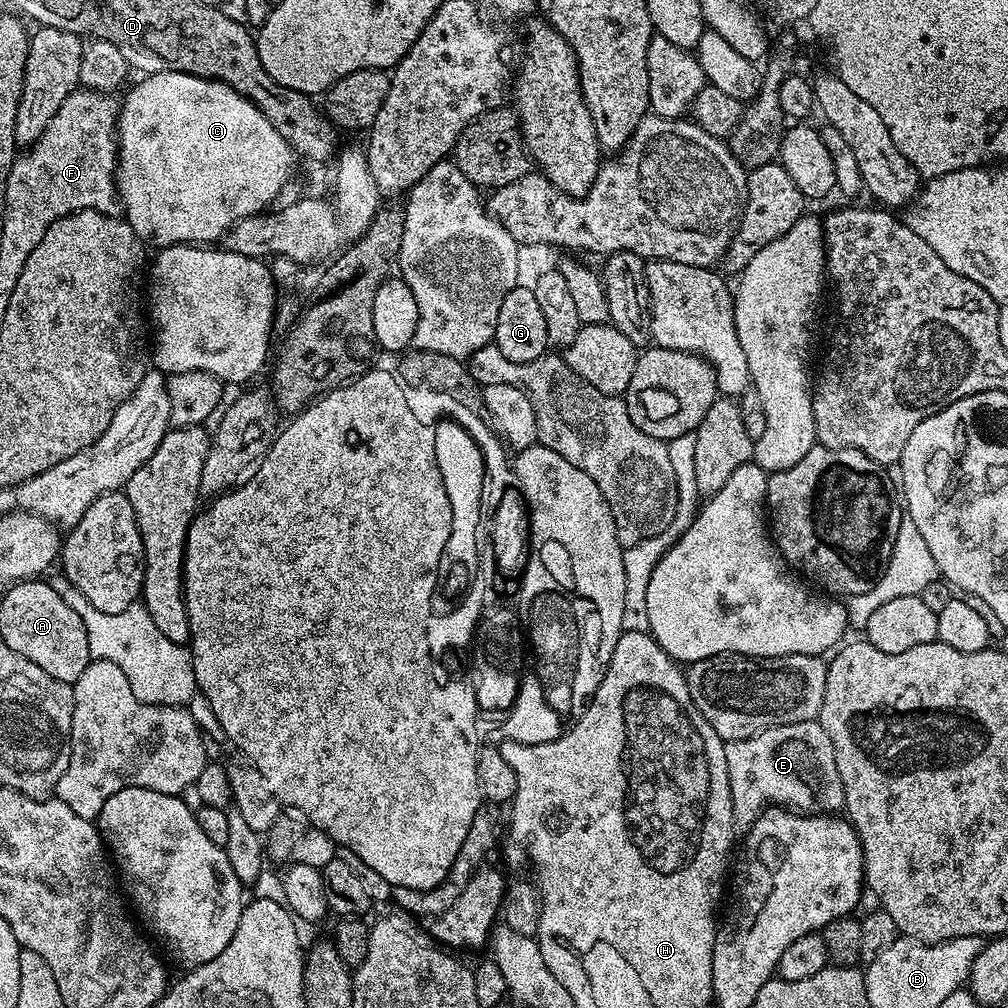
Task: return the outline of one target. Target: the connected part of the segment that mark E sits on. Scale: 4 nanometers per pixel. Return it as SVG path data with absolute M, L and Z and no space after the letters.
M819 719L783 724L762 730L750 738L730 740L724 745L726 770L730 782L732 818L735 827L747 829L769 806L779 806L801 814L836 814L844 807L844 787L834 758L834 742L822 730Z

